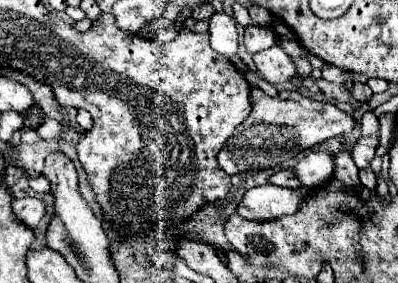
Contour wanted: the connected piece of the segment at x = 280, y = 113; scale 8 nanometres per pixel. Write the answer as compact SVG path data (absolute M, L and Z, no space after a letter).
M253 87L249 97L253 105L251 115L237 127L237 131L233 131L233 137L225 141L221 153L217 153L217 161L227 175L279 167L297 153L323 143L325 139L349 133L355 127L351 115L339 111L335 105L307 99L299 91L283 91L277 97L269 97L259 87Z

